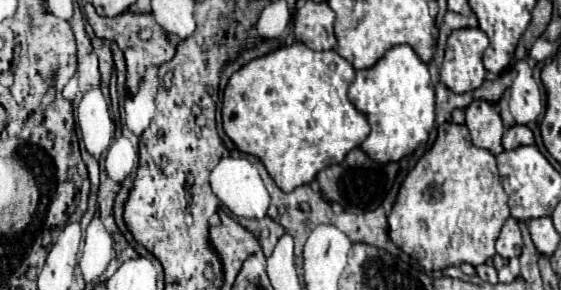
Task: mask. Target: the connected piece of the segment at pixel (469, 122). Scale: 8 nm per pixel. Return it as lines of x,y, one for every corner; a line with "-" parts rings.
474,100
466,108
466,128
470,130
476,148
484,148
498,156
502,148
504,126
496,108
484,100

